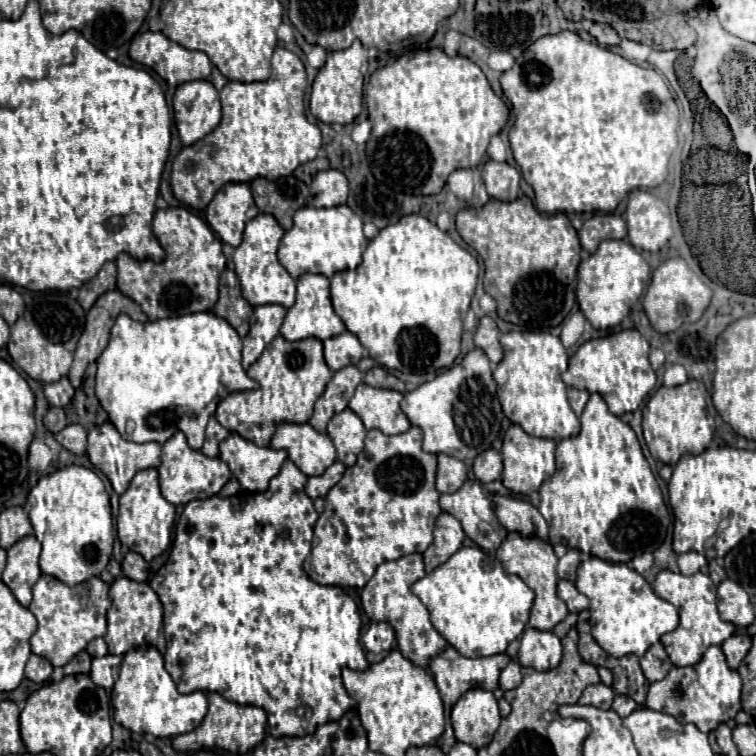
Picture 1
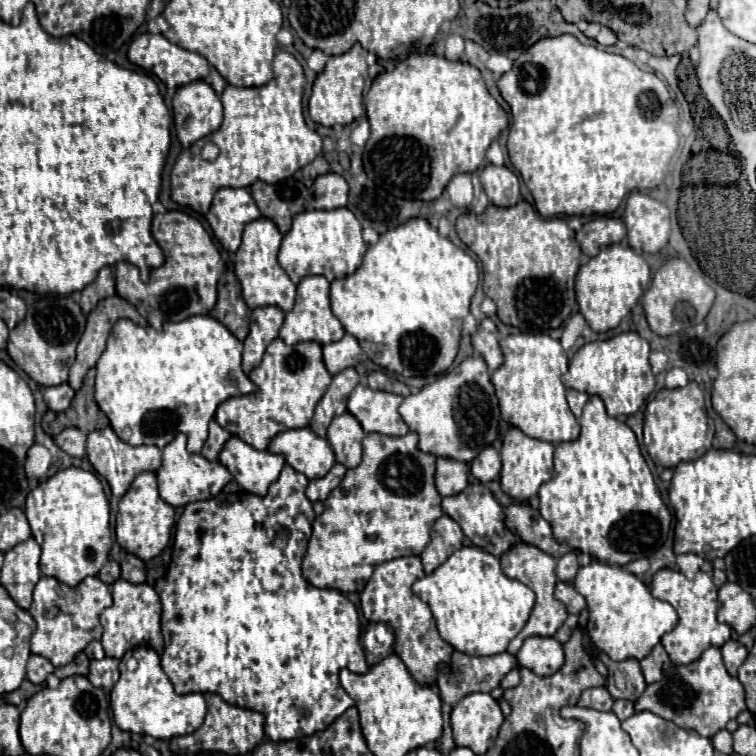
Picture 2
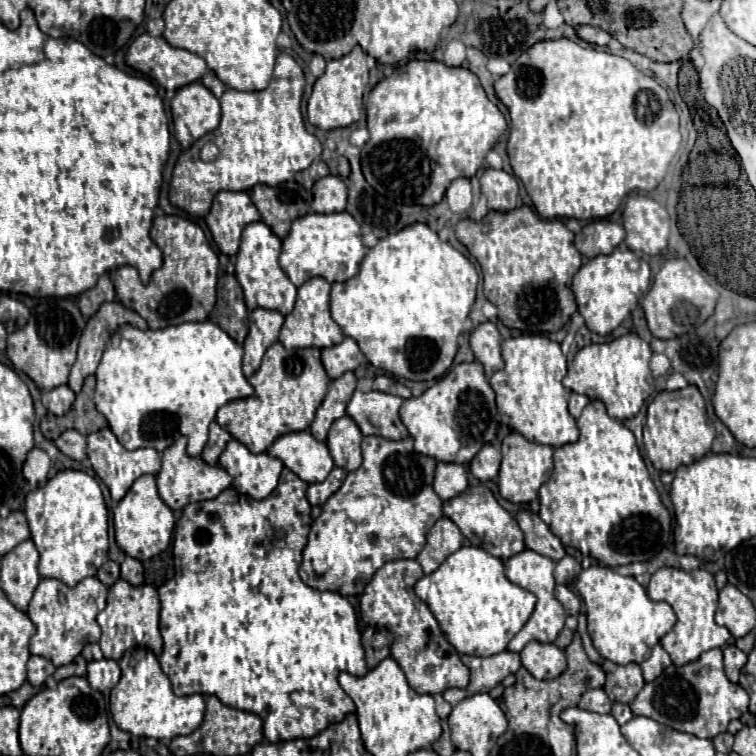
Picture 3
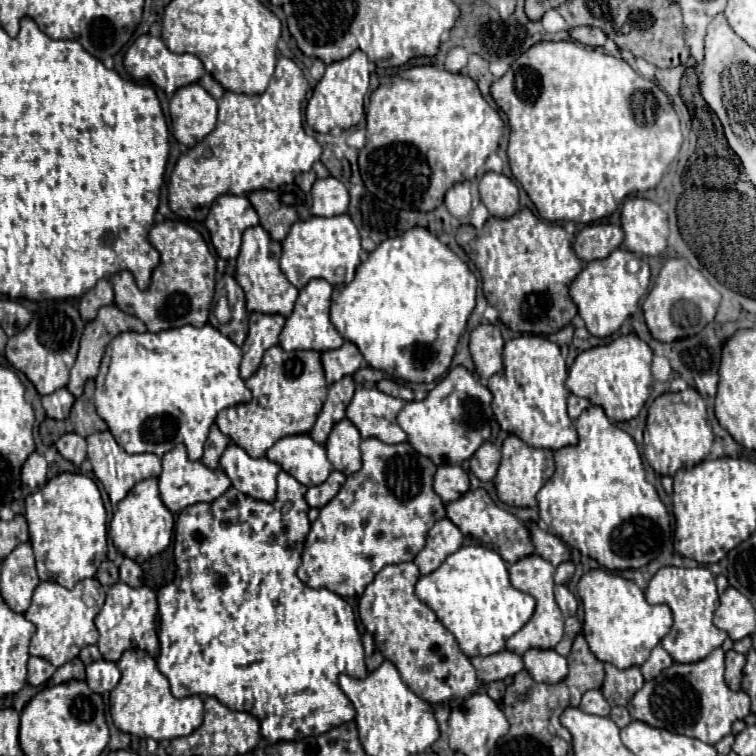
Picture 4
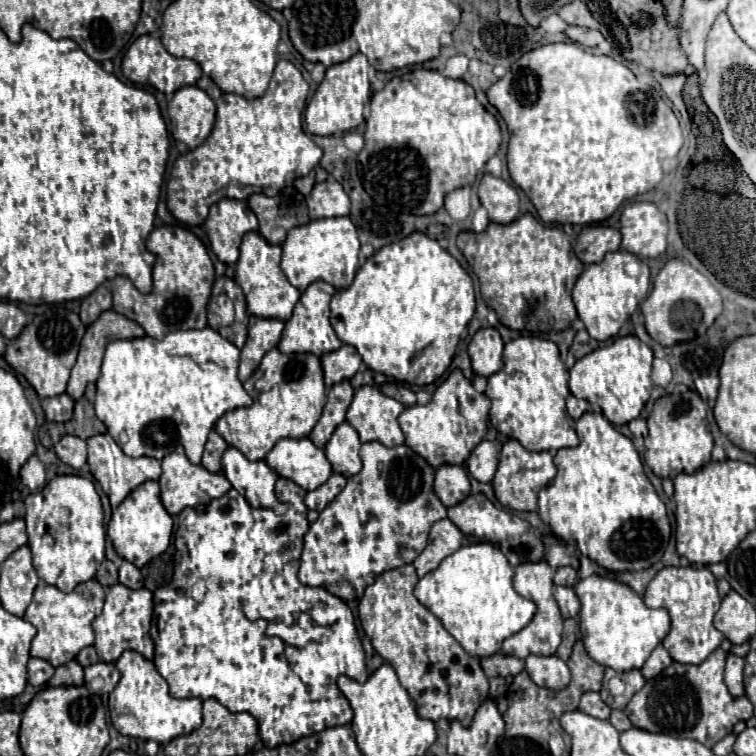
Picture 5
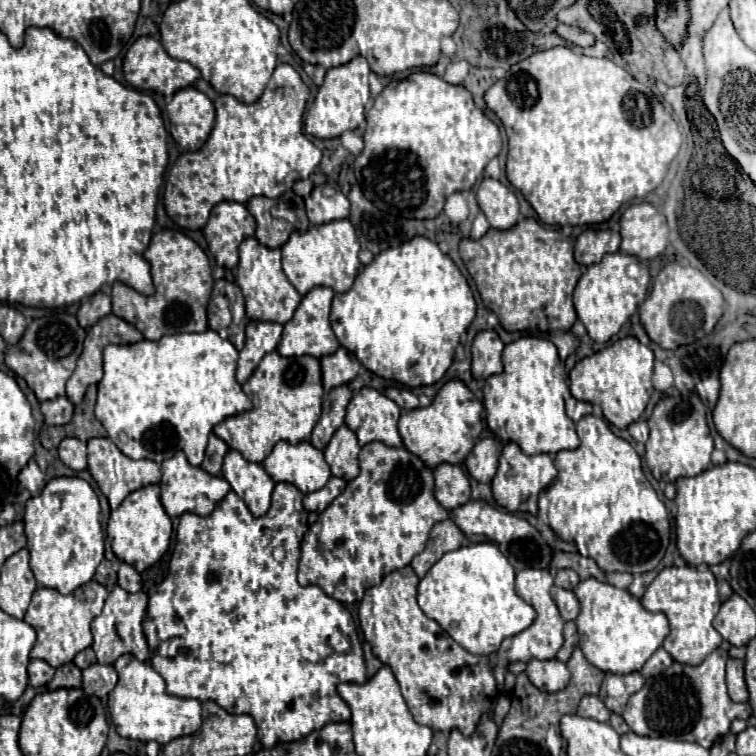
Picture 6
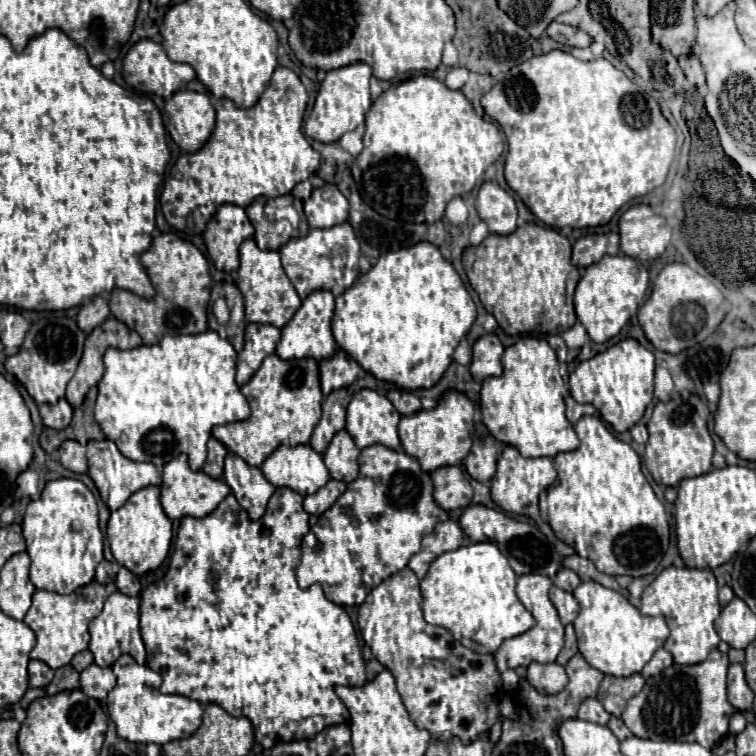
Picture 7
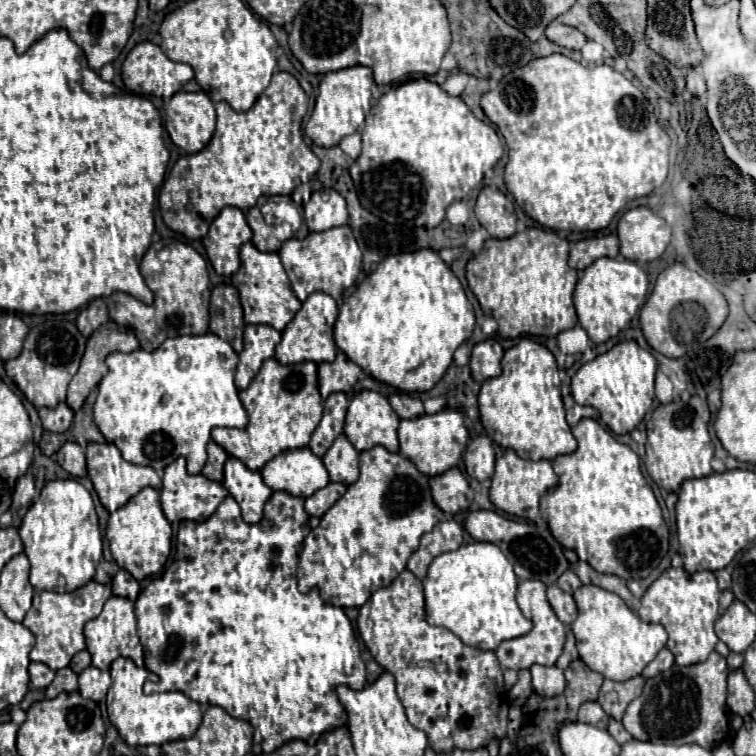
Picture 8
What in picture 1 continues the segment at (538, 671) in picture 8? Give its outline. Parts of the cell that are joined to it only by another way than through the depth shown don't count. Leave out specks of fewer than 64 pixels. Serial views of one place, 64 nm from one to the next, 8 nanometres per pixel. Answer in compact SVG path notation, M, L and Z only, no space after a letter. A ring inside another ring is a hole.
M536 628L524 630L518 652L520 666L548 670L560 664L560 656L562 656L562 646L560 646L560 638L554 632L544 632Z

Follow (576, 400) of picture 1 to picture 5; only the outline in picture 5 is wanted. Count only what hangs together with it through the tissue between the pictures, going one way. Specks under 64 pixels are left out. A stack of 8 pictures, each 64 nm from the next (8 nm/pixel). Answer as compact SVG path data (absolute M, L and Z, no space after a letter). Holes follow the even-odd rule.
M572 394L568 396L566 404L568 404L568 414L570 414L570 418L572 418L572 420L578 420L584 412L588 412L588 410L590 410L590 402L588 402L588 400L574 398Z

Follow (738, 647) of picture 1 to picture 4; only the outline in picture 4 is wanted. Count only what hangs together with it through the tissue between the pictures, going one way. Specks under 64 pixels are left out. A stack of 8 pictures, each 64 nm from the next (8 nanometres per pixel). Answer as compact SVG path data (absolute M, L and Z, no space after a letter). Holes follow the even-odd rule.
M728 650L726 652L726 684L732 690L740 690L744 664L746 664L746 656L744 654L738 654L736 650Z

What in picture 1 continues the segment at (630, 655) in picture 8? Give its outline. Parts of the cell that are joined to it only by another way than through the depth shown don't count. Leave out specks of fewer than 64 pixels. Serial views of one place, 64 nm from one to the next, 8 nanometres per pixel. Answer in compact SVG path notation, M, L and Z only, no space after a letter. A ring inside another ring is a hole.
M592 556L578 566L576 588L590 598L592 636L610 656L642 656L662 634L678 626L678 608L656 596L646 578L626 564L614 564Z

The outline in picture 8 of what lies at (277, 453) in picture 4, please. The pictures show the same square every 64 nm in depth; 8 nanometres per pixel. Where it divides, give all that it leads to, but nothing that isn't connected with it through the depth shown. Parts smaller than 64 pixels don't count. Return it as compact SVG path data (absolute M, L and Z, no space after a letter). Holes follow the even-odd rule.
M310 448L280 452L270 462L266 462L260 474L272 490L292 492L292 496L302 498L312 496L316 490L324 488L324 484L330 482L322 458L312 454Z

